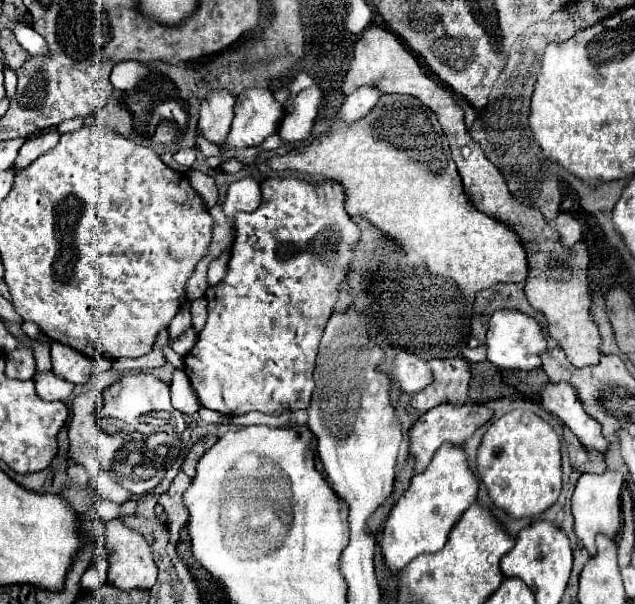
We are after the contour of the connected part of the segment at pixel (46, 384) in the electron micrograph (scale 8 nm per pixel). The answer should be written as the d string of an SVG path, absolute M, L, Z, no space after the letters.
M53 372L35 374L33 380L35 380L37 394L39 394L43 400L61 400L61 402L67 402L67 398L71 396L71 392L73 392L73 388L75 388L71 382L57 378Z

